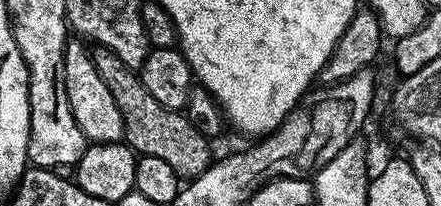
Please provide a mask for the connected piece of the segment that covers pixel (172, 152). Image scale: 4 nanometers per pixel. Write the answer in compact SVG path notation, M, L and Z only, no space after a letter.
M95 48L92 56L96 63L96 71L100 71L100 79L104 79L108 91L112 91L112 99L116 99L116 107L120 107L120 115L124 119L125 144L129 145L135 154L144 157L156 155L156 159L166 160L180 179L193 179L200 176L212 163L212 156L210 157L211 142L204 135L200 135L200 131L196 131L196 127L192 127L185 112L169 109L164 107L164 103L159 103L156 95L152 95L152 91L148 91L148 87L144 87L141 76L135 70L129 69L124 63L120 63L120 59L116 59L116 55L111 49Z

